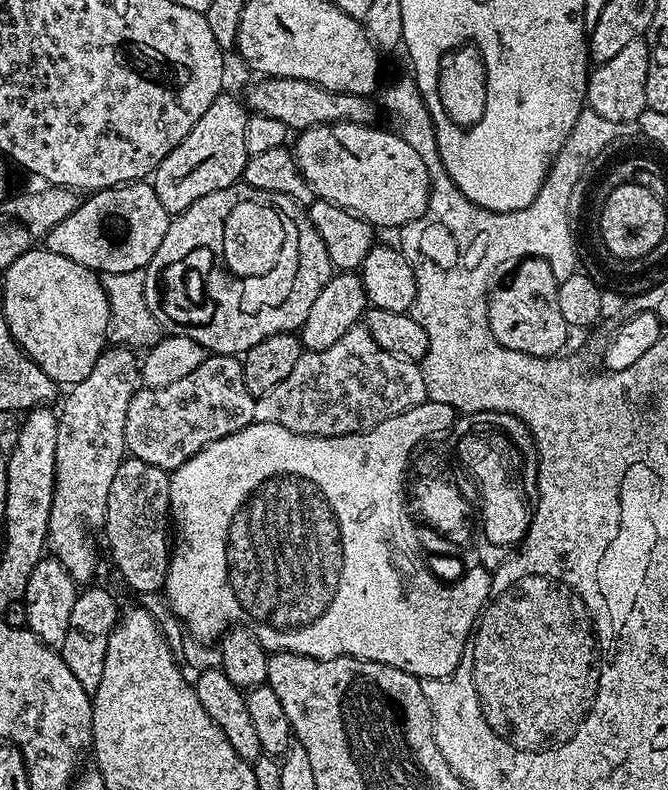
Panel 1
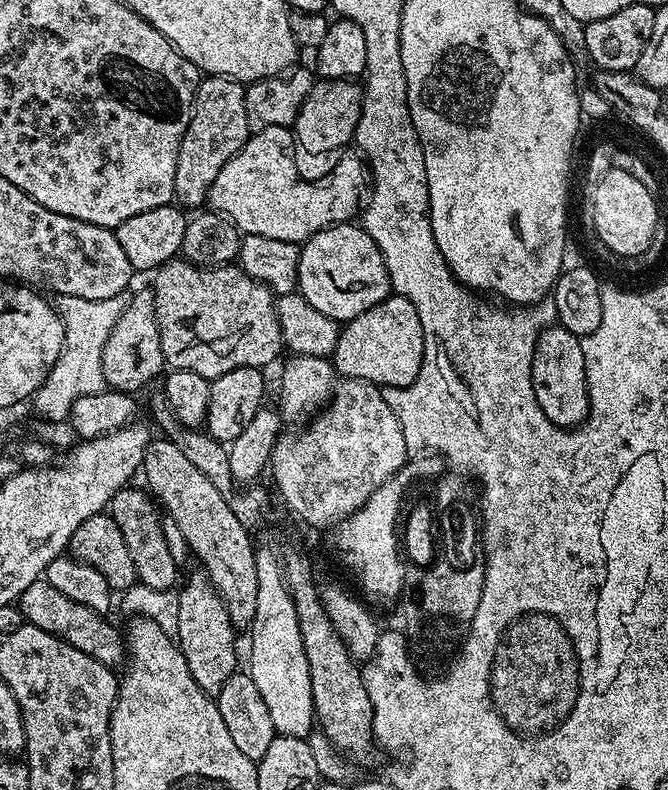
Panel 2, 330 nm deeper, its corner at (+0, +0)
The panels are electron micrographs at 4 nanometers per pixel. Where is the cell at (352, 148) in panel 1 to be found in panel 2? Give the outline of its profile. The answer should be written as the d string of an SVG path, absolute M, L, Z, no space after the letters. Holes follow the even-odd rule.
M266 126L266 130L252 132L242 150L238 150L238 154L234 154L234 158L230 158L230 162L226 162L222 170L218 170L218 178L214 178L214 186L210 186L208 191L207 207L225 216L244 236L278 238L291 244L309 240L314 234L334 224L355 221L370 184L367 163L359 155L344 156L333 166L332 172L326 173L321 180L303 180L296 169L292 148L294 149L294 137L291 127Z

